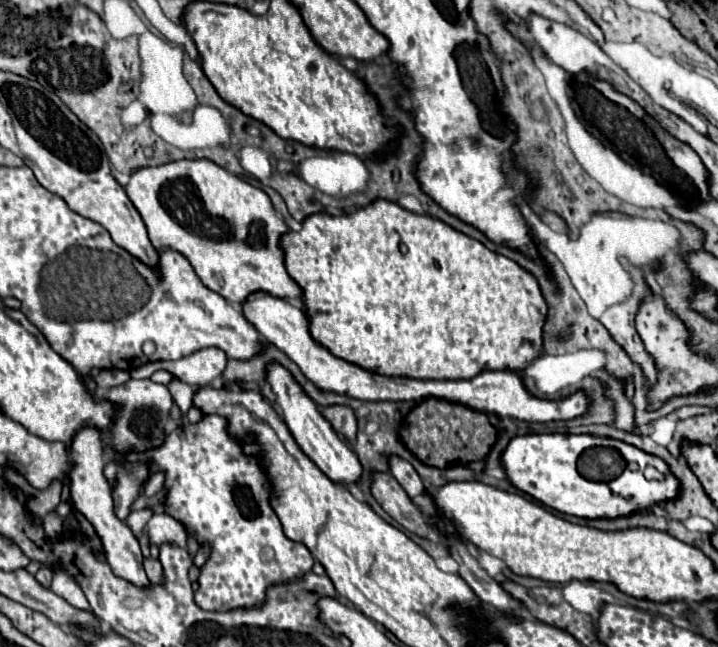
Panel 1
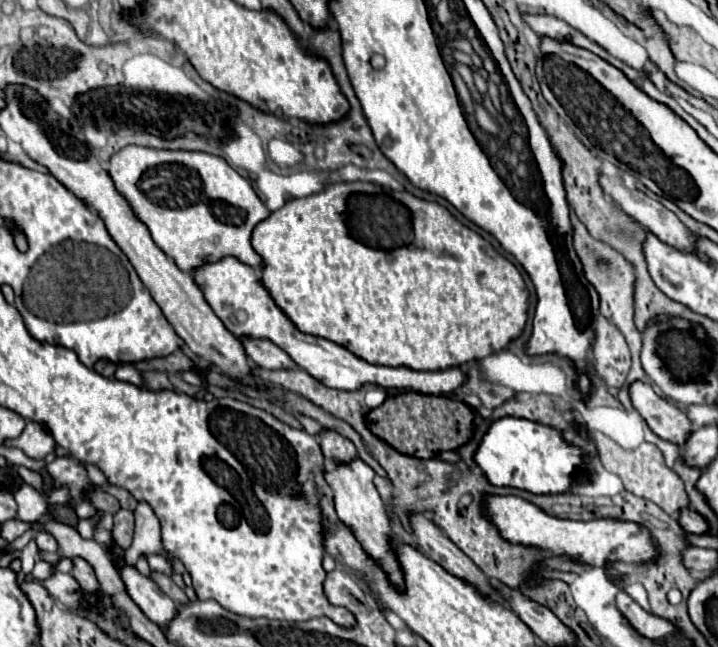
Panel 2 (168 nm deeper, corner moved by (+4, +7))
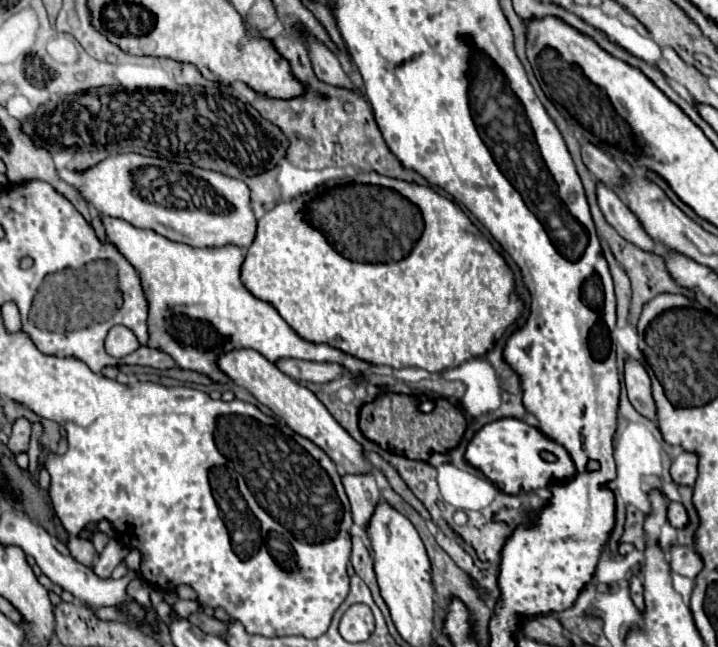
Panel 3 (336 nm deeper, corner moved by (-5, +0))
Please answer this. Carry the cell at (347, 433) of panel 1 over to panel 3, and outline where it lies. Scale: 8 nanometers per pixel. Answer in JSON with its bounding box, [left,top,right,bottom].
[342,475,382,529]

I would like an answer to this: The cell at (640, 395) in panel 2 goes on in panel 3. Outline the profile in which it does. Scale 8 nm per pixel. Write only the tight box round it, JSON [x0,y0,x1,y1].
[624,357,656,421]

